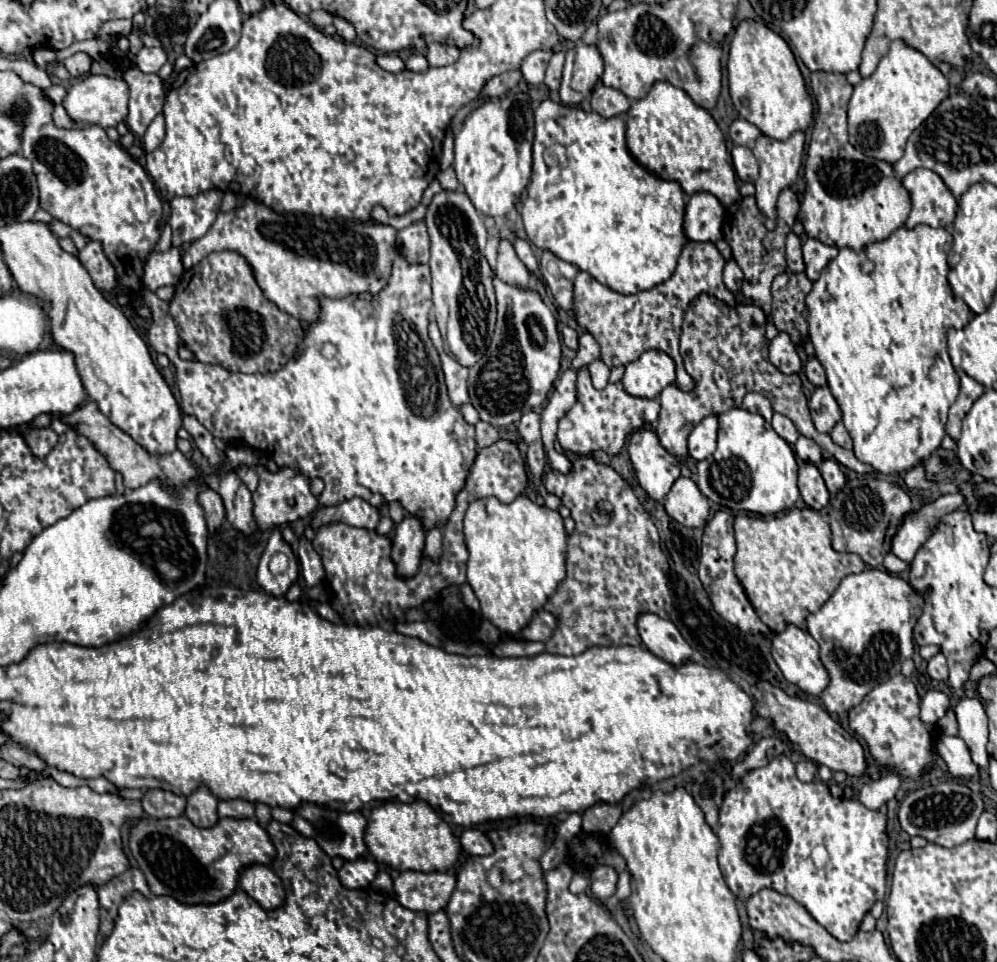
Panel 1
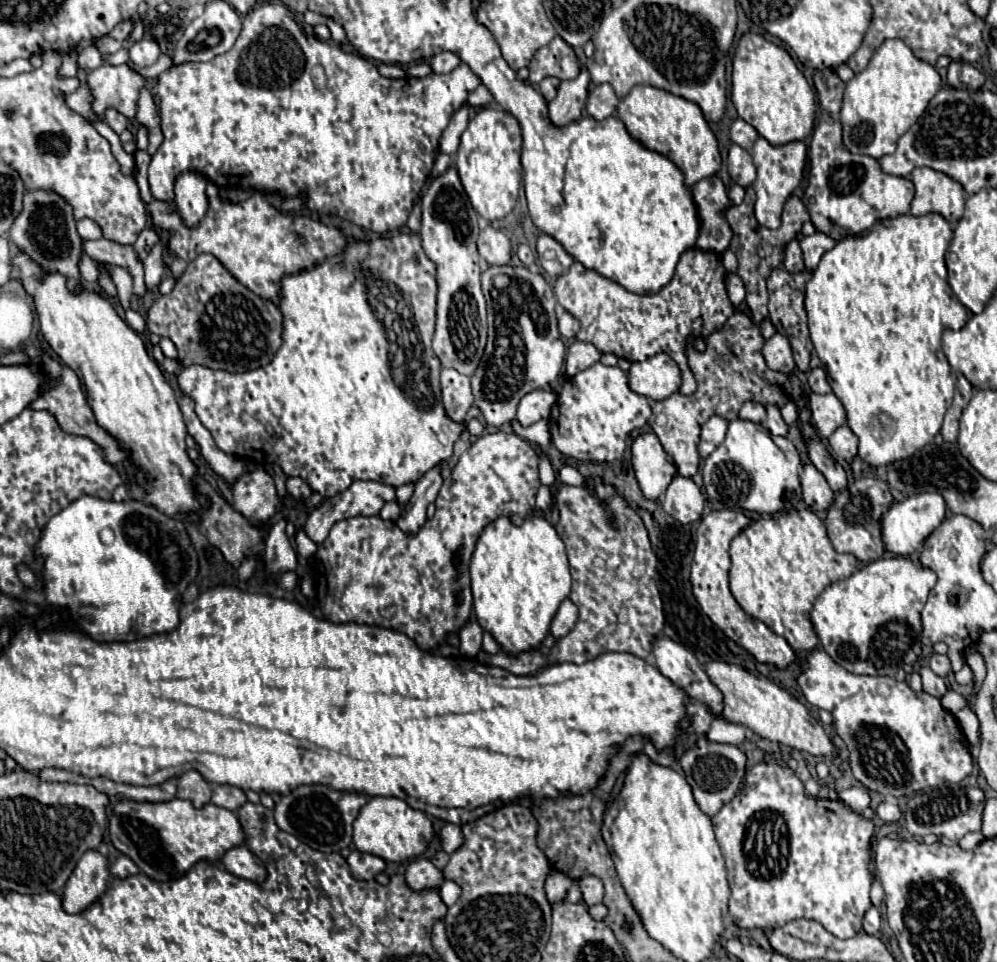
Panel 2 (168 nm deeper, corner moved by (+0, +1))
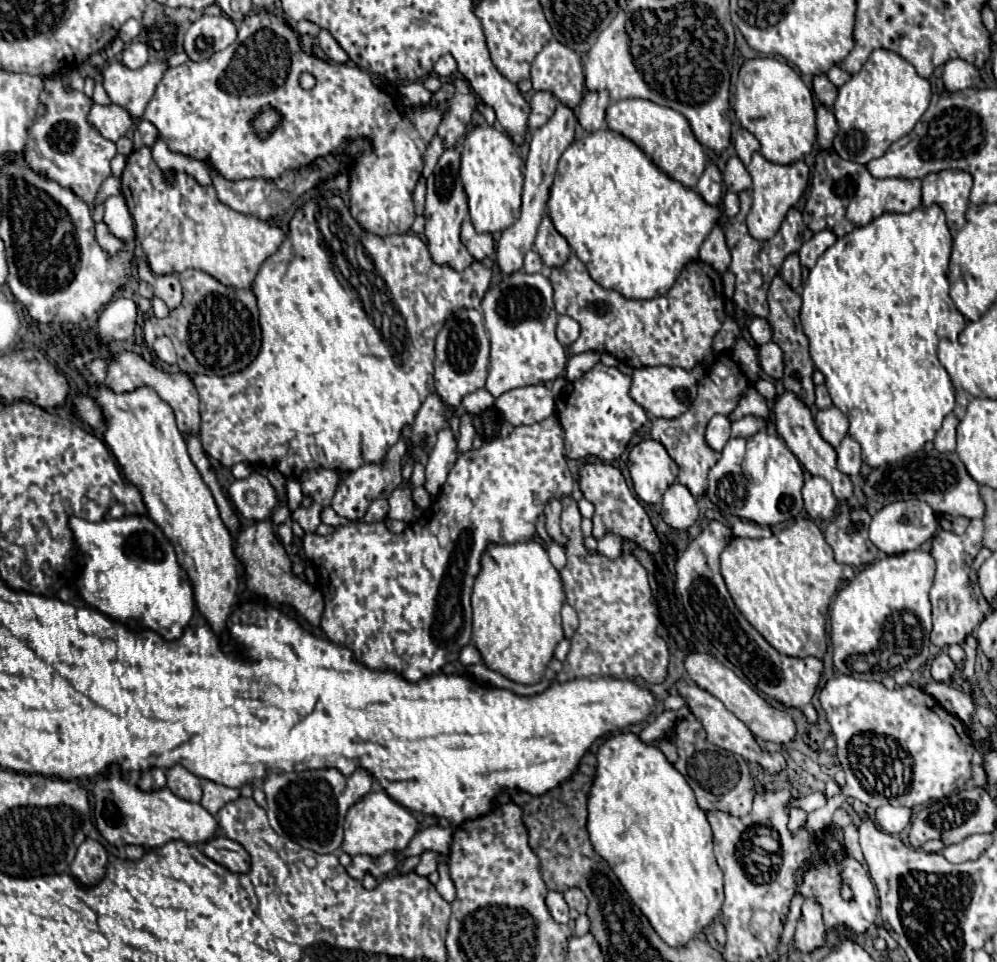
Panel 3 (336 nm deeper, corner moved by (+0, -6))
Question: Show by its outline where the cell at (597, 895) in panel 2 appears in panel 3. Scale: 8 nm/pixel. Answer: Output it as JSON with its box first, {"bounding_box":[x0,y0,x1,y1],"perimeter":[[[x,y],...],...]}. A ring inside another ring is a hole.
{"bounding_box":[565,888,587,914],"perimeter":[[[569,888],[565,892],[565,900],[569,904],[569,908],[575,908],[579,914],[587,912],[587,896],[583,896],[583,892],[579,892],[579,888]]]}

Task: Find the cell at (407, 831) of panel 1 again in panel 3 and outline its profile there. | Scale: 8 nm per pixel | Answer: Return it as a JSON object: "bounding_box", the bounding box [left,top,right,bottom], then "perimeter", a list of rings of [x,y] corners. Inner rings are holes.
{"bounding_box":[341,792,419,858],"perimeter":[[[371,792],[349,808],[343,828],[345,828],[345,840],[341,848],[349,856],[365,854],[377,858],[387,852],[397,852],[397,854],[403,852],[407,844],[413,840],[413,836],[419,832],[419,822],[407,808],[393,802],[385,792]]]}

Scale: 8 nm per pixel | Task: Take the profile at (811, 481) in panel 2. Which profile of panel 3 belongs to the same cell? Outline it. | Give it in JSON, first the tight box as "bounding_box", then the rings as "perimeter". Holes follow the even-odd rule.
{"bounding_box":[803,476,837,520],"perimeter":[[[811,476],[805,480],[803,486],[803,500],[805,510],[811,518],[825,518],[831,520],[837,510],[837,498],[831,492],[831,484],[825,478]]]}

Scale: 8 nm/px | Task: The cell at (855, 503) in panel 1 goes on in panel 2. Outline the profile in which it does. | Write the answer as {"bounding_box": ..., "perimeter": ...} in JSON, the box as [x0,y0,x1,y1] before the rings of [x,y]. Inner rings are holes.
{"bounding_box":[825,477,893,563],"perimeter":[[[861,477],[855,483],[851,483],[847,489],[837,493],[831,509],[825,517],[827,535],[835,547],[837,553],[851,553],[863,563],[871,563],[879,557],[883,557],[885,547],[881,539],[881,517],[893,503],[893,497],[889,493],[889,487],[883,479],[877,477]]]}

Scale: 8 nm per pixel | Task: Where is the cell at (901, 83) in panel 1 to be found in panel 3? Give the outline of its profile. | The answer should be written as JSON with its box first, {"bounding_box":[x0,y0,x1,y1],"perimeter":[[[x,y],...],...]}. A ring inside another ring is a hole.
{"bounding_box":[833,48,931,164],"perimeter":[[[883,48],[875,50],[863,64],[861,72],[851,76],[851,80],[839,88],[839,96],[833,106],[833,114],[839,122],[839,132],[833,140],[835,152],[843,160],[869,164],[883,156],[895,140],[907,136],[915,128],[925,114],[929,100],[931,84],[927,78],[921,78],[899,54]]]}

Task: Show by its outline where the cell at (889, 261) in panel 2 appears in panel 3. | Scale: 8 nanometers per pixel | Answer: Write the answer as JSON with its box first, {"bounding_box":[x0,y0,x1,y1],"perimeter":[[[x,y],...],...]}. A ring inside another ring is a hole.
{"bounding_box":[801,206,965,468],"perimeter":[[[927,206],[917,208],[911,214],[883,214],[875,218],[871,224],[863,228],[855,228],[851,234],[839,238],[815,264],[815,268],[809,272],[807,282],[803,284],[803,308],[801,308],[801,326],[805,336],[809,338],[809,352],[815,362],[815,368],[819,368],[825,376],[825,386],[829,388],[829,394],[833,398],[833,404],[849,418],[849,434],[861,444],[863,450],[863,462],[871,468],[879,468],[883,464],[891,464],[895,460],[903,460],[907,456],[913,456],[919,452],[925,442],[933,440],[937,430],[941,428],[941,422],[947,414],[953,412],[955,406],[955,390],[951,384],[951,378],[947,370],[941,366],[937,351],[939,341],[943,338],[957,340],[959,332],[965,328],[963,314],[955,308],[949,290],[947,279],[949,259],[951,255],[951,234],[945,224],[943,210],[939,206]]]}

